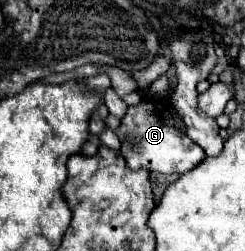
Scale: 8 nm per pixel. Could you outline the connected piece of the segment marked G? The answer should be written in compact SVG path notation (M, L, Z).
M166 98L158 102L144 100L142 104L128 108L116 130L116 136L122 142L120 154L126 158L126 164L132 170L144 168L148 172L160 174L186 174L206 158L204 150L198 144L194 144L188 136L176 130L176 118L178 112L170 106Z

